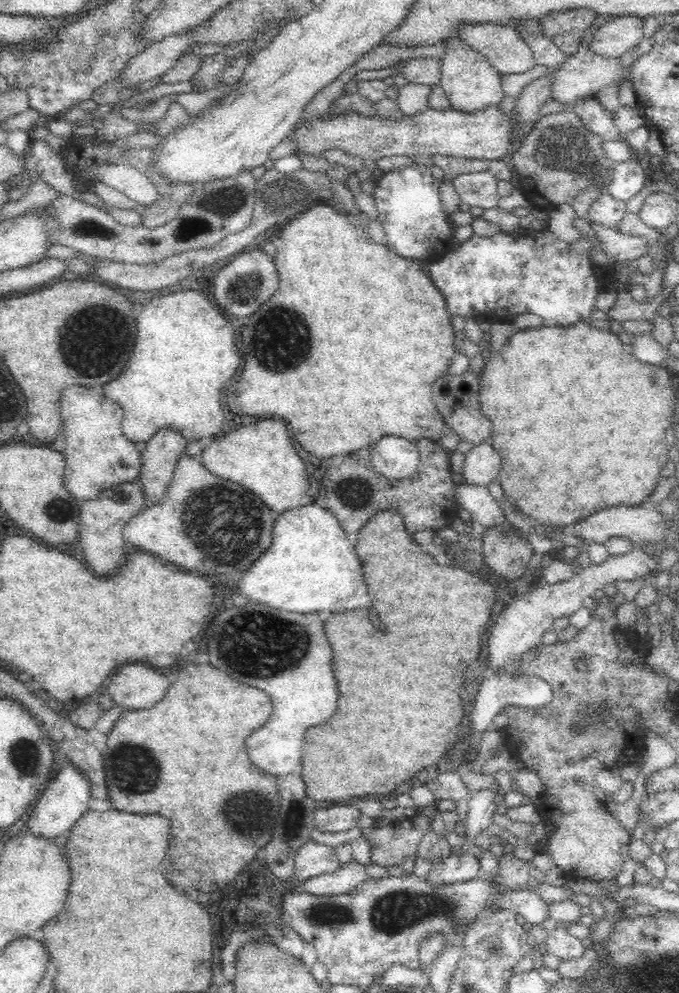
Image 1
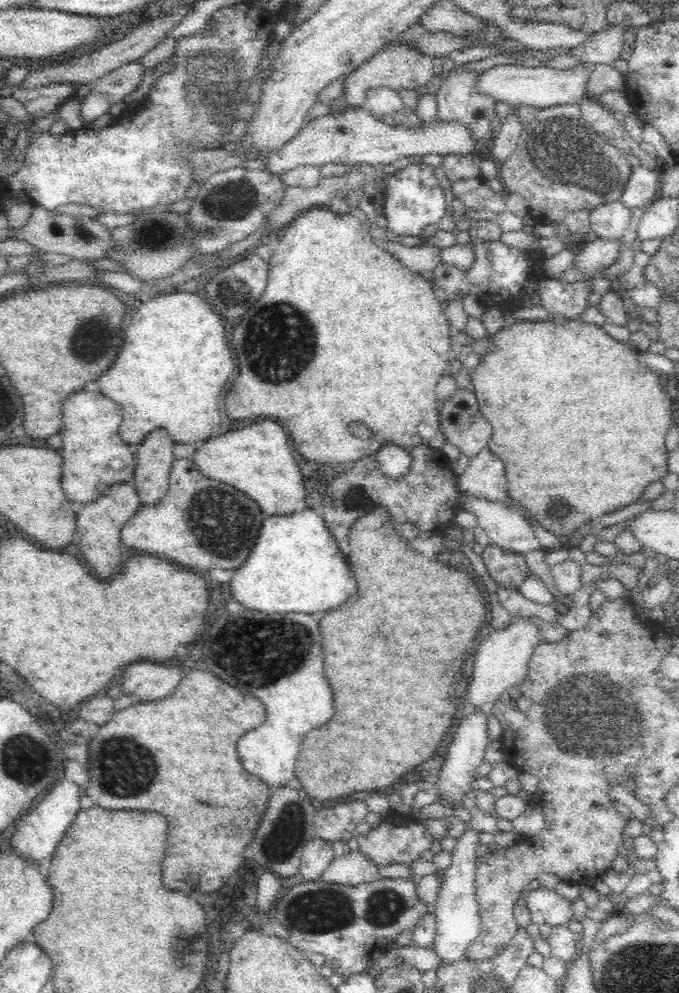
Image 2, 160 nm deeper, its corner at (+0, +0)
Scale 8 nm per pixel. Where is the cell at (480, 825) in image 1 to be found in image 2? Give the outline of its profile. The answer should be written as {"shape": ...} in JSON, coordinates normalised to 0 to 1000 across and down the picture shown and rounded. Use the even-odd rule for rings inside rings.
{"shape":[[[685,834],[683,840],[670,844],[669,854],[664,856],[664,871],[654,876],[657,886],[651,890],[645,905],[639,911],[642,923],[642,945],[638,958],[642,960],[644,975],[672,971],[686,967],[686,957],[705,942],[708,923],[700,899],[701,854],[705,852],[707,839],[695,834]]]}

